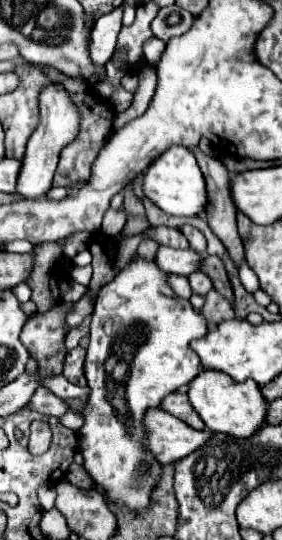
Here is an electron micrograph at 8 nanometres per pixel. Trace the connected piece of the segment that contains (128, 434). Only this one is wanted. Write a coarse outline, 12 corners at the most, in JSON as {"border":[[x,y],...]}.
{"border":[[136,258],[98,292],[84,468],[140,510],[142,416],[198,376],[202,312]]}

